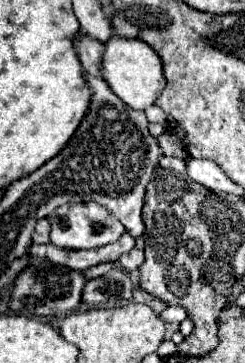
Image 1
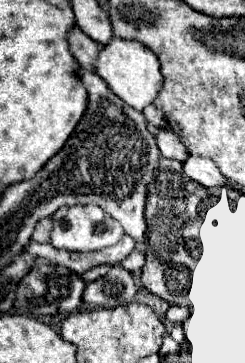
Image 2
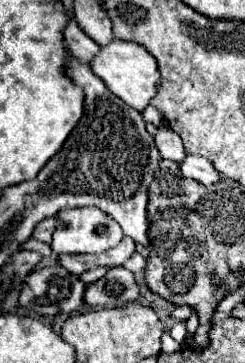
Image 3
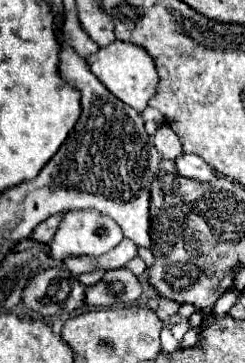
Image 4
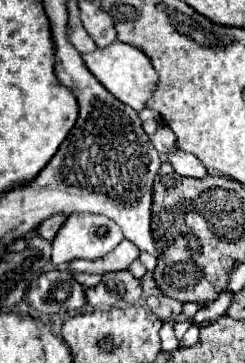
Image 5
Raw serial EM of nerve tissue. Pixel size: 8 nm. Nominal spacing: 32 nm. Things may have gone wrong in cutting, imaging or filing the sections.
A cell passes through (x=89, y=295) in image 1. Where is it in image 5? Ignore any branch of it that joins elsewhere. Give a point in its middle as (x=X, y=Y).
(x=118, y=289)

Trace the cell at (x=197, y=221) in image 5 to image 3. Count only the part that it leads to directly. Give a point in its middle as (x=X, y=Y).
(x=199, y=237)

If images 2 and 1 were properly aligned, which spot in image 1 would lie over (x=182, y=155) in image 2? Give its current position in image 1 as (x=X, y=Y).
(x=182, y=155)

